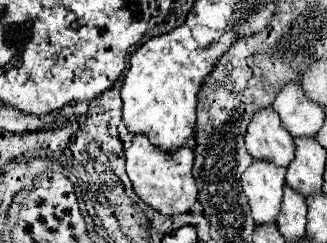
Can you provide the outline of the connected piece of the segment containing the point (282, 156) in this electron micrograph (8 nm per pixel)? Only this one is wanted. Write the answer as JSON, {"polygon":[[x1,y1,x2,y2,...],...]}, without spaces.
{"polygon":[[264,108,260,114,254,114,254,120,248,126,246,148,256,160,266,160,288,168,294,160,296,146,290,134,282,128,278,114,272,108]]}

